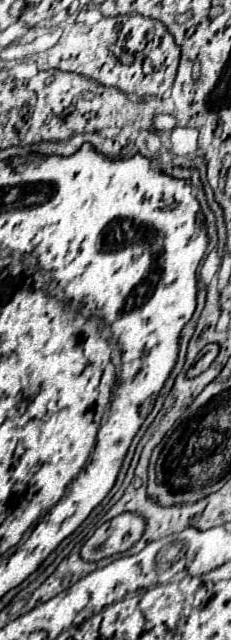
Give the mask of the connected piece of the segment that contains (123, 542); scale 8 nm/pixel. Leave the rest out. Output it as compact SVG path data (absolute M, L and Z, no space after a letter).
M137 513L117 515L111 521L105 521L81 547L81 557L85 561L99 561L121 551L127 551L133 543L139 541L145 529L145 519Z

